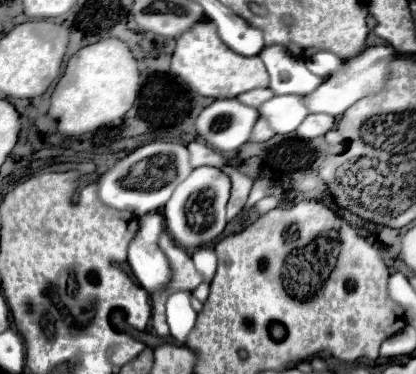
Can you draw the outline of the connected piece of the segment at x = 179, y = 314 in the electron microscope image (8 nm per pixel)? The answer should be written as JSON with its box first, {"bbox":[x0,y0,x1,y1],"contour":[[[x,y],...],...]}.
{"bbox":[166,291,196,343],"contour":[[[188,291],[172,293],[166,301],[166,315],[170,325],[170,335],[178,343],[186,343],[186,337],[196,323],[196,311],[190,305],[190,293]]]}

